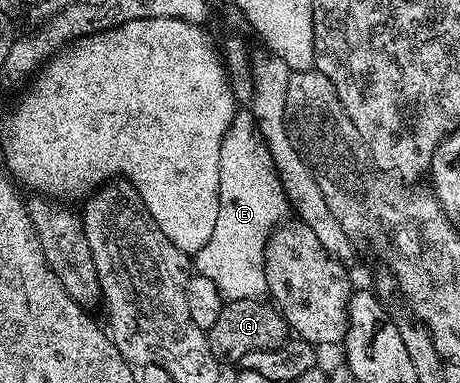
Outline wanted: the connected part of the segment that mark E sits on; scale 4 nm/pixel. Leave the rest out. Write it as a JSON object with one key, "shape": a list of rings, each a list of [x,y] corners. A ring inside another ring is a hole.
{"shape":[[[237,110],[222,137],[218,157],[218,222],[214,225],[214,233],[210,233],[210,241],[206,241],[206,245],[202,245],[202,249],[195,252],[195,270],[210,277],[210,281],[214,281],[225,300],[261,298],[268,289],[264,272],[264,247],[268,244],[269,235],[285,222],[289,215],[288,198],[282,189],[282,181],[278,177],[260,127],[256,124],[251,110]]]}

